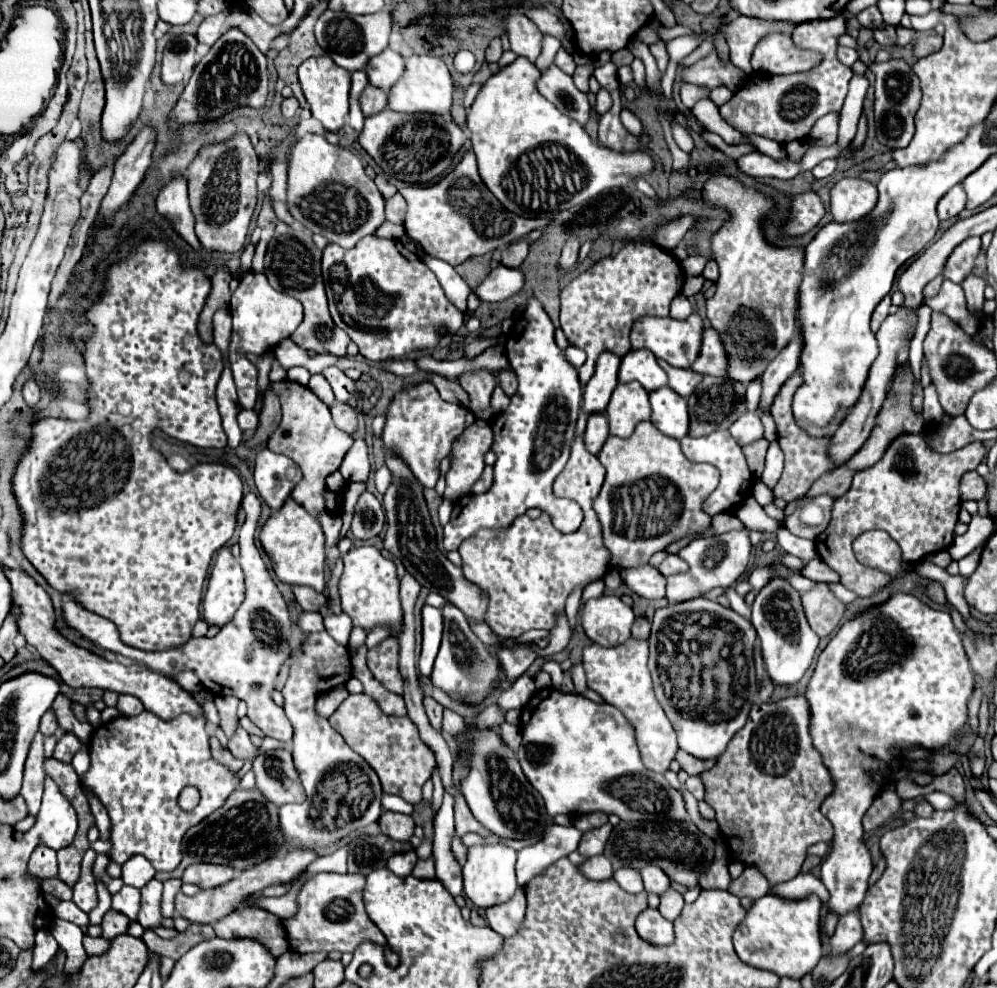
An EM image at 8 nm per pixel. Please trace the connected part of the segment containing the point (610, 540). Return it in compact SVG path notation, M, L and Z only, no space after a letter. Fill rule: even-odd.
M651 421L639 423L627 439L607 437L597 459L607 469L607 475L593 509L603 529L603 543L611 551L611 567L645 565L667 543L711 523L701 505L717 487L719 471L707 463L691 463L683 455L679 441L663 435Z

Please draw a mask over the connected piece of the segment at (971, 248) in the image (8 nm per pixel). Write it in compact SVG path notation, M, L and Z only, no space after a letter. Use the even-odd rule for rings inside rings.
M971 237L971 239L965 239L963 243L959 243L959 247L955 247L955 251L949 255L949 259L943 267L943 273L941 273L943 279L961 283L973 271L979 251L981 251L979 237Z

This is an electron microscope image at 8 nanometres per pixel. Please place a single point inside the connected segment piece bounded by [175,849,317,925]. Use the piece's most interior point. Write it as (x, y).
(208, 906)

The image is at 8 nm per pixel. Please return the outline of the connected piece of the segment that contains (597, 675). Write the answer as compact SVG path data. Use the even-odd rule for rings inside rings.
M635 637L627 639L623 645L617 647L601 647L597 643L591 643L583 649L583 669L587 675L587 687L597 691L605 703L621 709L623 715L627 715L627 719L631 719L631 723L641 729L643 765L655 773L665 773L675 759L679 747L675 731L659 701L655 699L651 675L647 669L647 655L647 641Z

